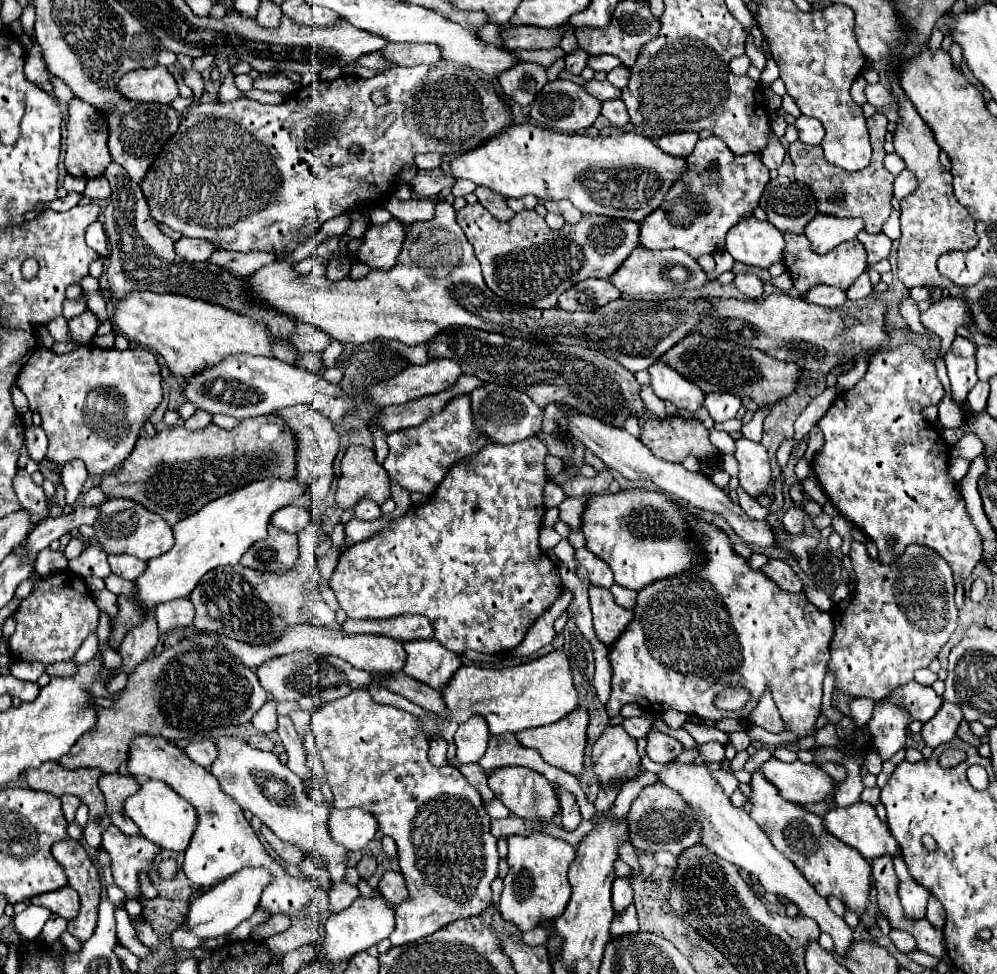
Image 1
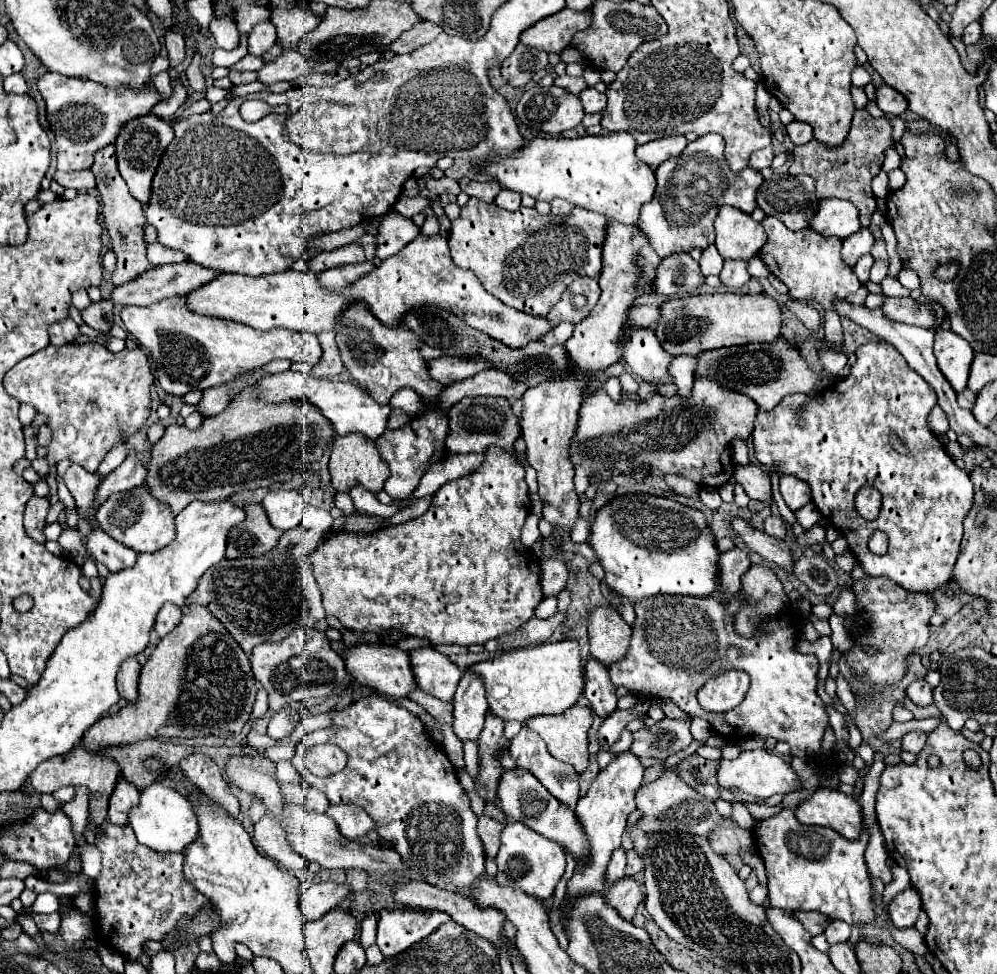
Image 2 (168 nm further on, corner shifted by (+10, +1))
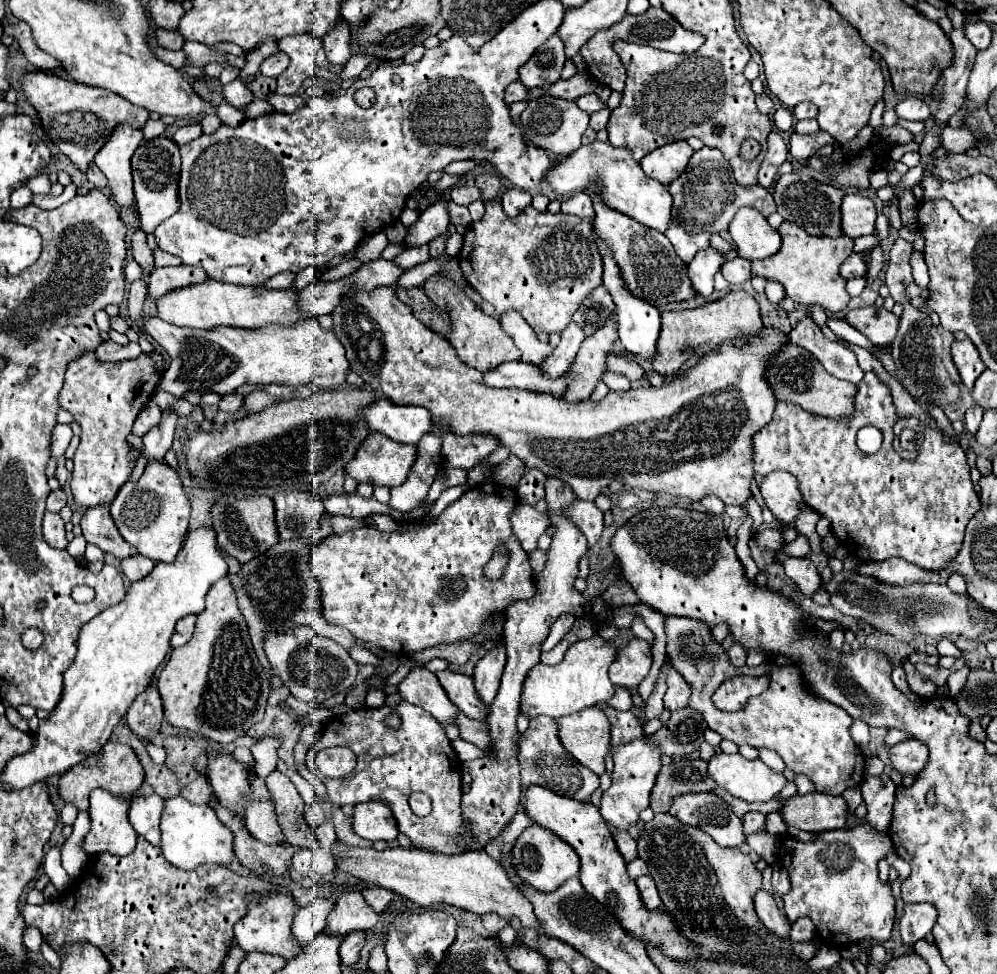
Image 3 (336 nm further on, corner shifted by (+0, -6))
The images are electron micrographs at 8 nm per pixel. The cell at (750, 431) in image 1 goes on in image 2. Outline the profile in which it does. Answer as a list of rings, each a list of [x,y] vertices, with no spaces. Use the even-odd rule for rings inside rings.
[[[734,439],[732,443],[734,451],[732,451],[732,457],[740,463],[748,463],[748,443],[744,443],[742,439]]]

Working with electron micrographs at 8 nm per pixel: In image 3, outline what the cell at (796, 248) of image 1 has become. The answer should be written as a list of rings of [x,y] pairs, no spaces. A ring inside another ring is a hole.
[[[782,222],[778,228],[782,236],[782,248],[766,258],[766,260],[754,260],[752,262],[752,276],[762,276],[766,280],[778,282],[786,296],[792,298],[798,304],[810,306],[810,304],[820,304],[826,312],[840,312],[846,310],[850,296],[846,292],[846,280],[840,278],[838,268],[840,264],[852,254],[852,238],[840,236],[840,238],[822,238],[822,236],[810,236],[804,232],[802,226],[792,224],[792,222]]]

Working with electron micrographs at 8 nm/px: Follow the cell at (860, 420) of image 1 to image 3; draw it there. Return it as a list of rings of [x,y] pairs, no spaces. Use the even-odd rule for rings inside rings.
[[[874,372],[864,374],[856,394],[856,412],[850,418],[824,418],[804,410],[798,404],[780,402],[774,410],[772,422],[752,436],[754,472],[766,476],[774,470],[786,470],[796,476],[804,502],[816,514],[828,518],[832,534],[838,538],[838,542],[864,562],[880,562],[900,556],[912,564],[918,564],[920,568],[940,570],[948,564],[948,560],[954,558],[956,550],[960,550],[966,524],[980,510],[980,500],[970,480],[968,458],[958,444],[946,442],[944,434],[924,430],[924,442],[918,456],[914,460],[904,460],[892,446],[892,426],[896,422],[898,416],[892,404],[890,388],[882,384]],[[862,426],[876,426],[882,430],[884,442],[878,454],[864,454],[858,450],[856,432]]]

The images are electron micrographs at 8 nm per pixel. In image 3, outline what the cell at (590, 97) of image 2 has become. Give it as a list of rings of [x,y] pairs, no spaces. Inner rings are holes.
[[[584,94],[584,96],[576,98],[576,104],[578,104],[580,110],[584,110],[588,114],[592,114],[592,112],[596,112],[596,110],[600,110],[600,108],[606,106],[604,102],[600,102],[600,98],[596,94]]]

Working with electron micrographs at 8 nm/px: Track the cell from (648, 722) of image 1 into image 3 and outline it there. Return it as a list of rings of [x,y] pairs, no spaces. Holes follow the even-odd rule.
[[[604,706],[602,710],[608,716],[611,724],[612,746],[626,744],[644,736],[640,722],[630,712],[618,712],[618,710],[610,708],[610,706]]]

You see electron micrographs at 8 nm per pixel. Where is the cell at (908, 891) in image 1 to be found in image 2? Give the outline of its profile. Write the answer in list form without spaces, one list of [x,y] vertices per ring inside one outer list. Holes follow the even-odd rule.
[[[906,889],[902,893],[898,893],[888,911],[890,911],[890,917],[892,917],[892,923],[898,927],[898,929],[906,929],[906,927],[912,927],[918,919],[918,913],[922,909],[922,903],[920,903],[920,897],[914,889]]]

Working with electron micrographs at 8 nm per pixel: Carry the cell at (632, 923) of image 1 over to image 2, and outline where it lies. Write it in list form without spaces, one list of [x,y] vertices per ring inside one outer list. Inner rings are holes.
[[[622,879],[618,883],[614,883],[608,891],[606,891],[606,905],[610,905],[614,911],[618,911],[618,915],[626,921],[630,921],[634,917],[634,911],[638,907],[638,903],[644,897],[642,891],[642,883],[638,883],[636,879]]]

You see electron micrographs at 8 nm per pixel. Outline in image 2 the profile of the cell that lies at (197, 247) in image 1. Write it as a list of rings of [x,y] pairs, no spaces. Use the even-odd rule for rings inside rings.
[[[152,243],[152,245],[148,245],[148,259],[150,259],[154,265],[164,265],[164,263],[182,263],[182,261],[186,261],[188,257],[186,257],[182,251],[164,247],[162,243]]]

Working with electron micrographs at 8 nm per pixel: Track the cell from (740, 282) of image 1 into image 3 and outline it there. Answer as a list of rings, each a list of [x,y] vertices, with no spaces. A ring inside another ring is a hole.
[[[736,256],[736,258],[728,260],[728,262],[722,266],[722,276],[724,276],[730,284],[734,284],[734,286],[744,284],[744,282],[750,280],[750,262],[748,262],[746,258]]]

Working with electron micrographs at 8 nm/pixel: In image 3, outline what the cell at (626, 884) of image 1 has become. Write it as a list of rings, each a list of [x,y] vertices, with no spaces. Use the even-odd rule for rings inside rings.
[[[612,826],[610,832],[614,834],[614,840],[616,840],[616,844],[618,844],[618,850],[620,850],[622,856],[626,858],[626,862],[630,862],[632,858],[638,856],[638,852],[636,852],[636,840],[634,840],[626,830],[618,830],[618,828]]]

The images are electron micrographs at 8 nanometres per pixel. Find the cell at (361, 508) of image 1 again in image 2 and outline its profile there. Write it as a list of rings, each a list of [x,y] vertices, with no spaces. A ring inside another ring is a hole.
[[[354,487],[354,491],[350,491],[350,497],[354,501],[354,509],[366,515],[378,515],[378,517],[392,517],[396,511],[400,511],[402,507],[396,505],[382,505],[376,495],[370,495],[370,491],[366,491],[364,487]]]

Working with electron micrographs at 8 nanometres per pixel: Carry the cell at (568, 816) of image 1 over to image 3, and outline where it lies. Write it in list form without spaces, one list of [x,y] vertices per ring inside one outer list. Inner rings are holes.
[[[536,716],[530,720],[528,730],[520,736],[518,762],[520,762],[522,788],[538,784],[560,796],[568,796],[580,802],[586,802],[590,794],[598,788],[598,776],[590,768],[580,766],[580,762],[564,750],[558,738],[558,724],[550,716]]]

